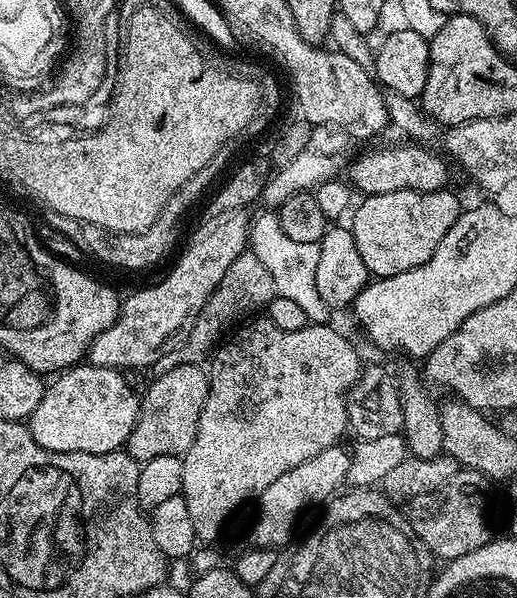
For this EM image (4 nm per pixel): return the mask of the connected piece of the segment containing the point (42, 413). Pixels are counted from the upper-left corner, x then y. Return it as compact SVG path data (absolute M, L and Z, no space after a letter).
M75 365L59 374L55 383L46 388L40 405L29 417L28 426L36 445L49 451L83 451L103 455L109 451L125 448L128 437L138 420L139 396L134 395L130 383L121 370L112 367L91 367Z

